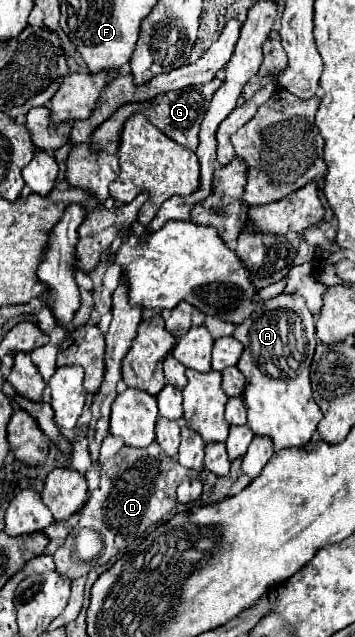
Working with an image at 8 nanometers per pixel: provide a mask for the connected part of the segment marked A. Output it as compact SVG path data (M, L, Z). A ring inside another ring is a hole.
M282 292L272 300L264 300L264 308L254 312L250 320L244 320L242 326L238 324L234 338L244 346L244 354L236 366L246 378L242 398L248 412L248 426L254 434L260 434L250 442L242 462L242 472L256 478L266 462L274 456L274 450L280 452L292 446L306 446L322 420L322 412L312 398L308 378L316 346L314 316L306 308L302 296ZM268 436L272 438L274 448Z

